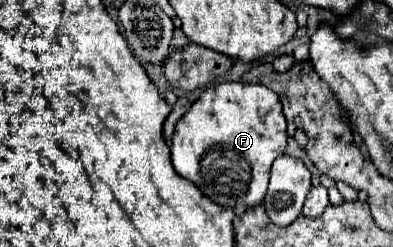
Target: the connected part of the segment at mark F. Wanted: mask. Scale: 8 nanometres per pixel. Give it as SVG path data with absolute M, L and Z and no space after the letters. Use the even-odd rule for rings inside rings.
M241 82L207 88L175 126L171 140L173 168L219 206L261 204L267 192L271 164L287 146L285 130L283 108L271 88Z

